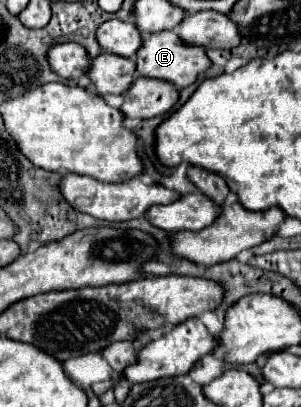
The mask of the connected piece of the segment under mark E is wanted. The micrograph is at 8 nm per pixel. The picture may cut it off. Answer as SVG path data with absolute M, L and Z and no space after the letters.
M166 30L166 32L154 32L150 36L144 36L144 46L138 50L138 58L136 58L136 70L142 76L150 76L150 78L162 78L172 82L176 88L186 88L192 82L196 82L198 74L206 72L212 66L208 54L204 48L198 46L190 46L184 44L182 40L178 40L178 34L174 30Z

